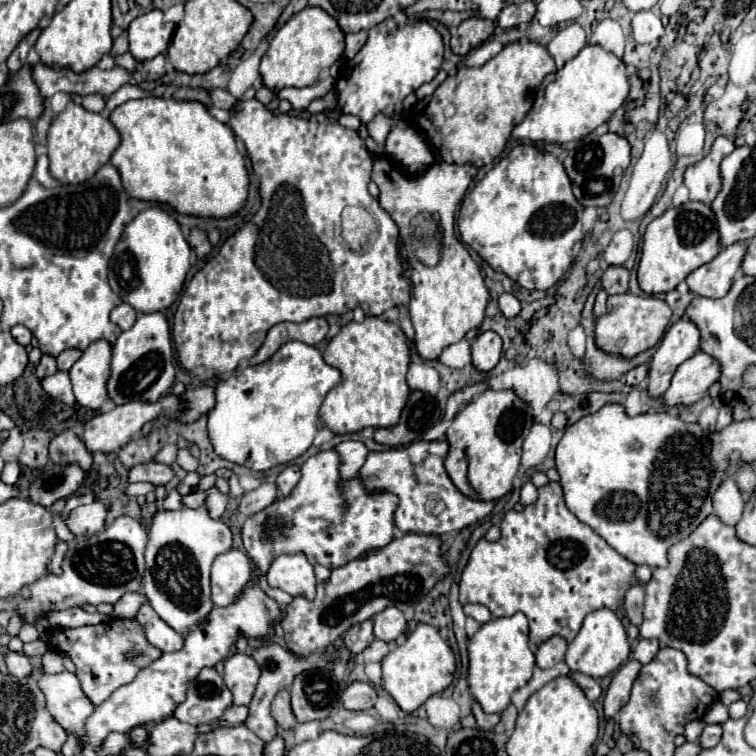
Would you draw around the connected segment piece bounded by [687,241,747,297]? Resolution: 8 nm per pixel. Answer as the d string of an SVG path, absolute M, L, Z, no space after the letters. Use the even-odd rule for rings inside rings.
M741 241L737 245L721 249L713 261L701 265L687 277L689 289L703 297L723 297L731 289L735 273L741 269L745 253L747 245Z

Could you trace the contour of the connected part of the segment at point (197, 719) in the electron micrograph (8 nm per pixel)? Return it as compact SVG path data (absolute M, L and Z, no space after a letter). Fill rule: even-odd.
M203 669L187 689L187 699L177 705L175 717L193 725L219 721L231 707L231 693L215 669Z

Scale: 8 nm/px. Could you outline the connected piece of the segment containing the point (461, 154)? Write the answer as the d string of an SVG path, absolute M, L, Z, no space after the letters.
M531 41L509 43L483 67L461 67L455 77L447 77L425 107L427 125L419 123L419 127L445 163L489 165L505 149L513 127L533 107L535 93L545 75L553 71L555 61L543 45Z

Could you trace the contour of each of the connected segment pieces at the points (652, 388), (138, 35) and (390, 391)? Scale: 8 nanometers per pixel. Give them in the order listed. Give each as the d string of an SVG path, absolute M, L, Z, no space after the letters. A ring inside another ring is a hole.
M681 317L677 323L669 327L649 363L649 385L647 385L649 395L651 397L663 395L677 367L685 363L689 357L693 357L697 351L699 351L699 329L697 325L693 325L693 321L689 321L689 317Z
M153 9L145 15L139 15L129 25L129 51L137 61L153 59L157 53L165 53L173 37L173 23L165 23L163 11Z
M367 315L361 323L349 321L327 343L323 359L341 371L341 383L335 385L319 411L321 421L337 435L355 433L365 427L393 427L409 397L405 383L409 367L407 337L397 323Z

